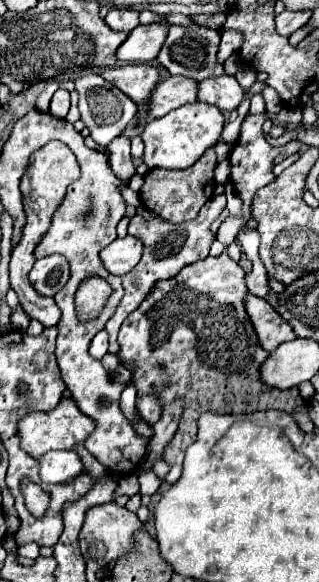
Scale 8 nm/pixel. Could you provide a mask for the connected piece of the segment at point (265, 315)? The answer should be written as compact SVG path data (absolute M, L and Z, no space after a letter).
M248 293L244 303L246 303L246 313L252 321L252 327L256 329L258 341L266 351L276 349L284 341L296 339L294 329L270 307L268 301Z

